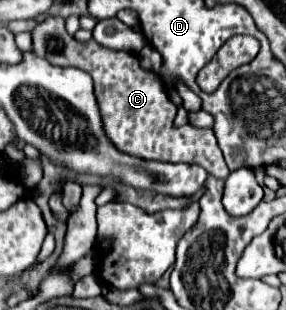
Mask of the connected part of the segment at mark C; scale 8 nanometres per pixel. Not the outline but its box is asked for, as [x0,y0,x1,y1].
[30,16,230,178]

